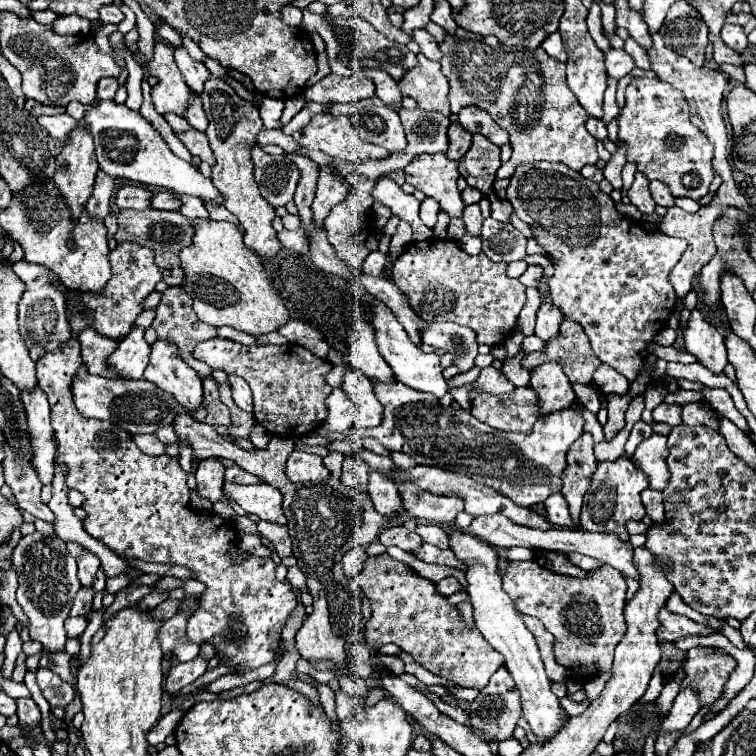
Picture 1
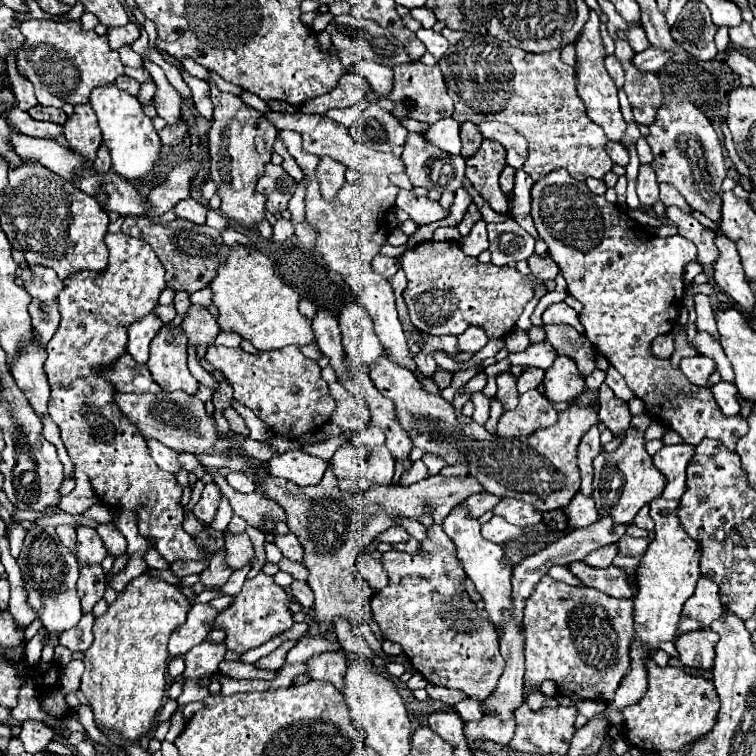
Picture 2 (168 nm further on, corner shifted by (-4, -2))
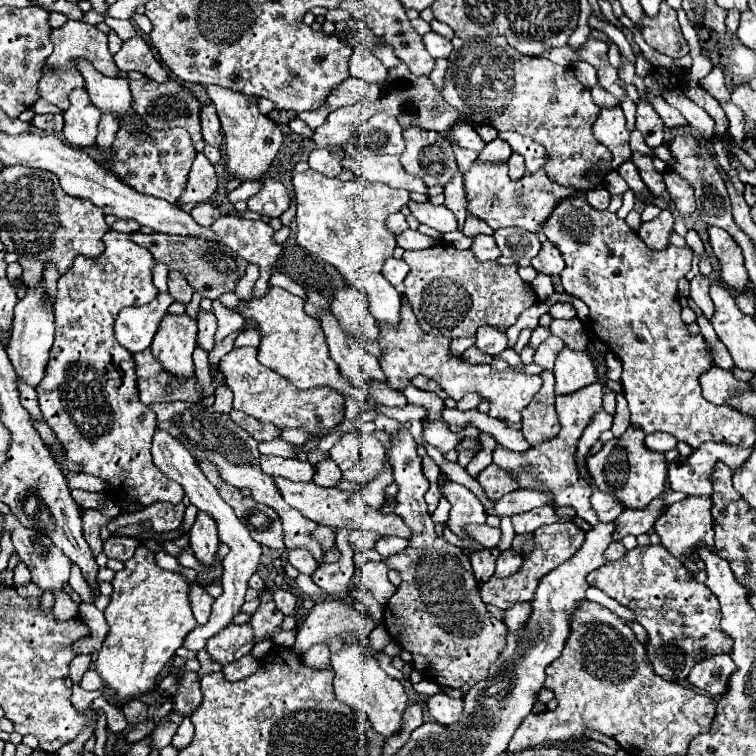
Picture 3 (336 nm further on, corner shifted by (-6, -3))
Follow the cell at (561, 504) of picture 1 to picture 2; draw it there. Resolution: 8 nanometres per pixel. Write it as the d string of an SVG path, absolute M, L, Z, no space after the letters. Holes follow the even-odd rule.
M581 493L573 497L573 503L565 509L565 513L569 517L569 527L585 527L599 519L599 511L595 509L593 497L585 497Z

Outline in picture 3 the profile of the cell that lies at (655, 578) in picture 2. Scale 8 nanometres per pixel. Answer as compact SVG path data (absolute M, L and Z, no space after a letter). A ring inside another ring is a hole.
M689 496L681 502L675 502L665 508L659 522L655 522L655 532L661 538L661 544L677 558L681 564L695 576L703 570L703 560L699 560L699 544L705 548L713 548L713 518L711 518L711 498L709 496ZM691 552L691 558L685 554Z

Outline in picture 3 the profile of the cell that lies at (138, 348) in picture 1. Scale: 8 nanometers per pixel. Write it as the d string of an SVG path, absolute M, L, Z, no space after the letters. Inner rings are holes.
M165 292L159 294L153 302L139 308L125 308L115 320L115 338L131 354L143 352L153 342L159 322L167 314L167 308L173 304L173 298Z

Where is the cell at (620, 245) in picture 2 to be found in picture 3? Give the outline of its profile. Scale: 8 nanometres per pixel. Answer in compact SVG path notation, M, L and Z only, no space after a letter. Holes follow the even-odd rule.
M581 194L559 200L541 230L547 240L559 248L565 260L565 270L561 272L561 284L565 292L577 296L589 306L589 324L593 336L607 344L609 352L613 352L623 364L621 382L631 410L631 424L639 426L647 434L673 434L691 448L697 448L707 440L751 448L755 444L755 420L751 420L751 416L743 416L743 412L735 412L735 408L715 406L701 394L697 378L711 368L711 356L703 336L691 336L687 332L687 326L681 320L681 306L677 302L677 282L691 270L691 248L669 244L665 250L651 250L623 218L609 210L599 212L591 208L591 204L587 204L585 196Z

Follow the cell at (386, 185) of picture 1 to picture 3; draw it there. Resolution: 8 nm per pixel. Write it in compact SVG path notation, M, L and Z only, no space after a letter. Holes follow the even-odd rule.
M411 200L409 210L421 224L427 224L427 226L439 230L441 234L457 230L457 220L455 220L453 212L443 204L435 206L431 202L413 202Z

